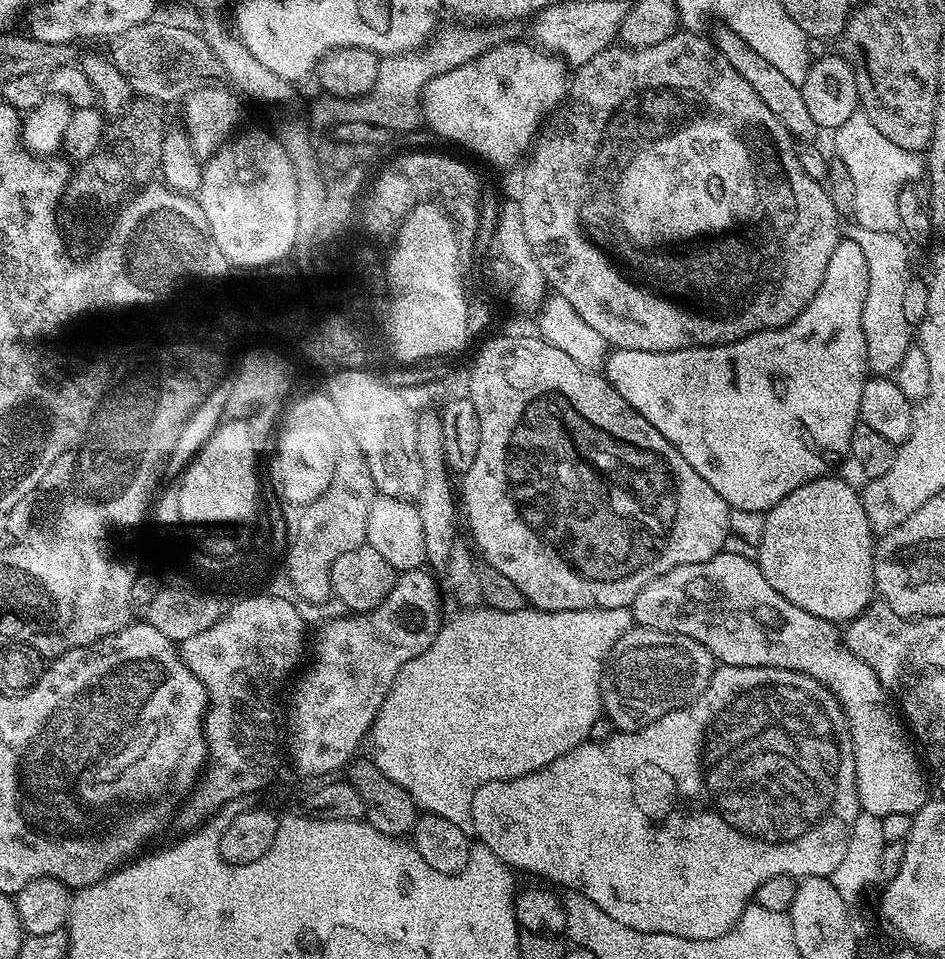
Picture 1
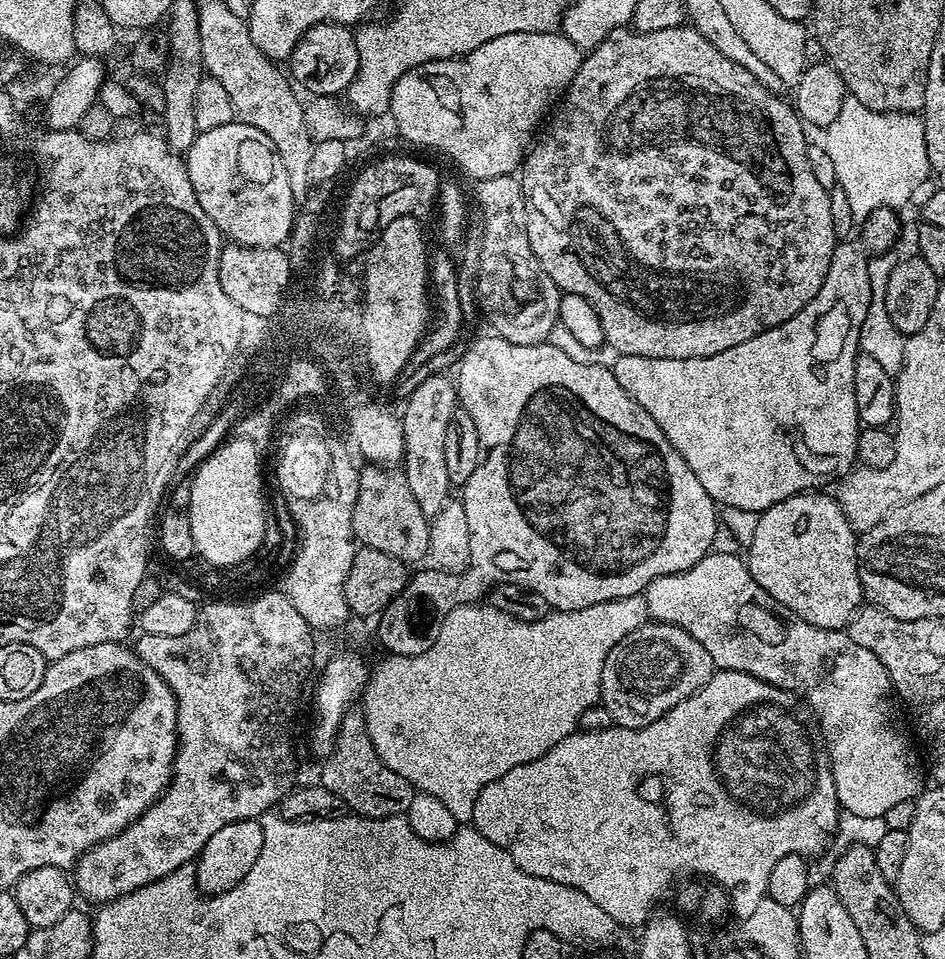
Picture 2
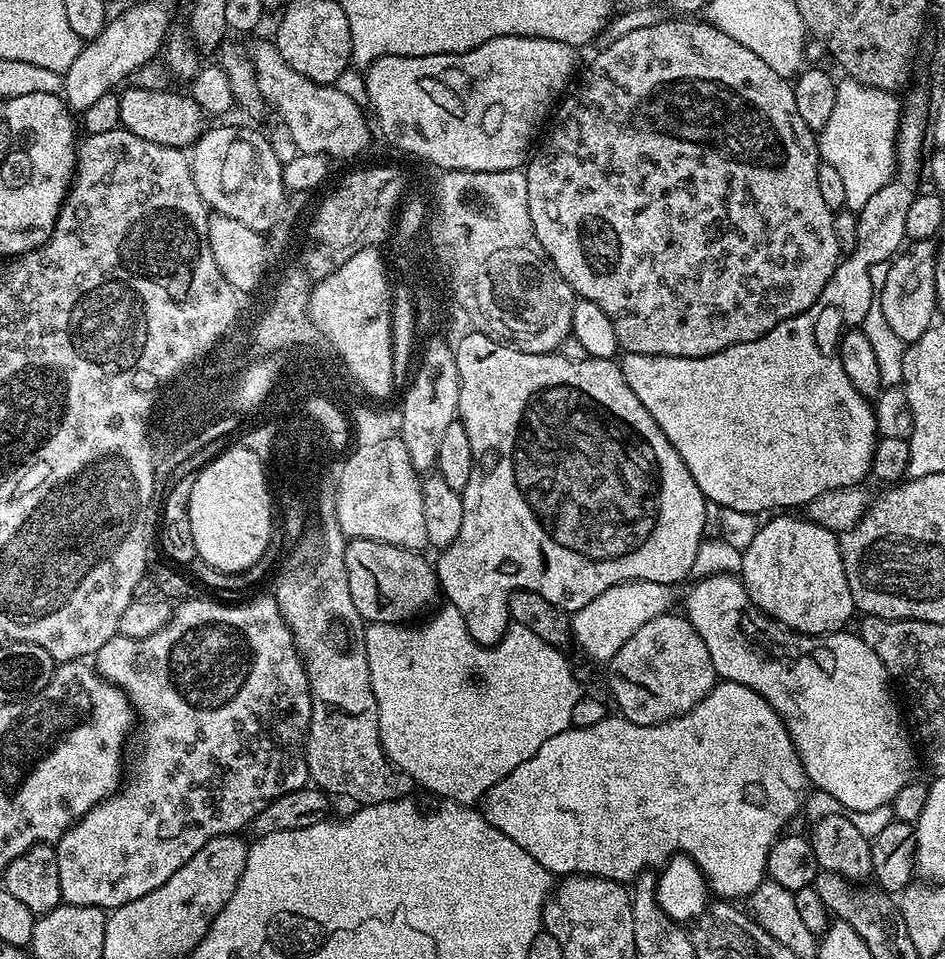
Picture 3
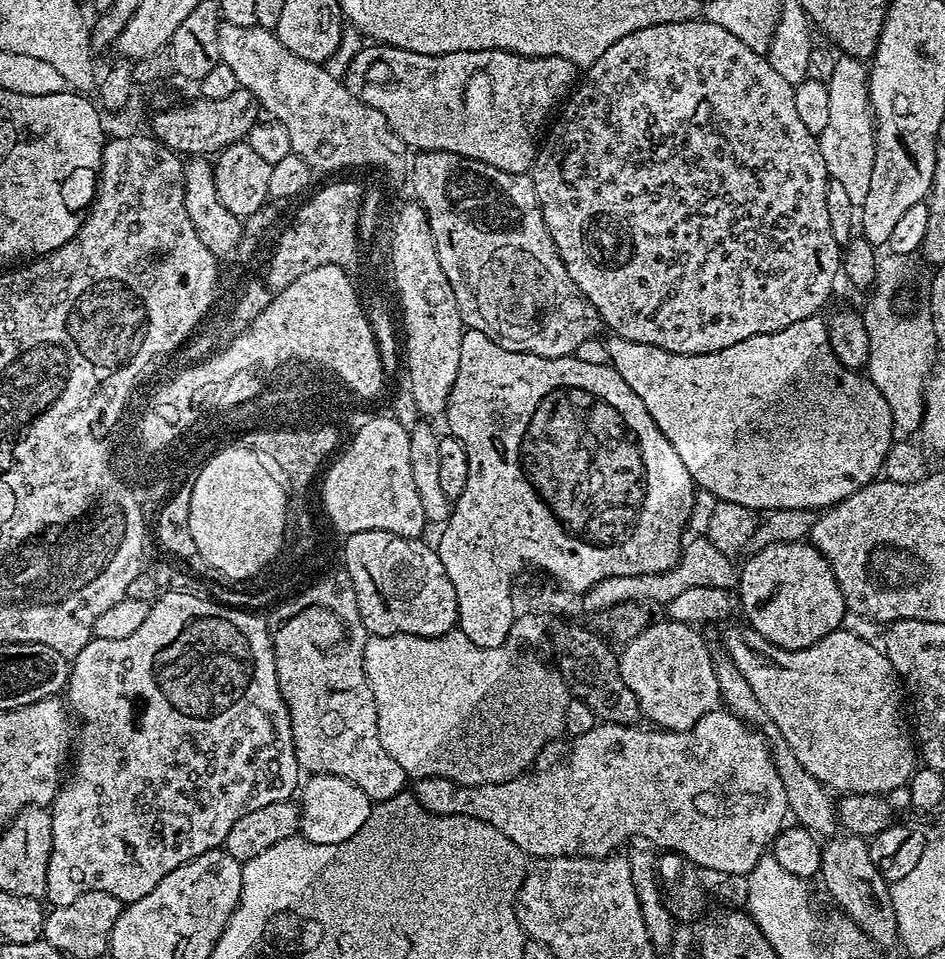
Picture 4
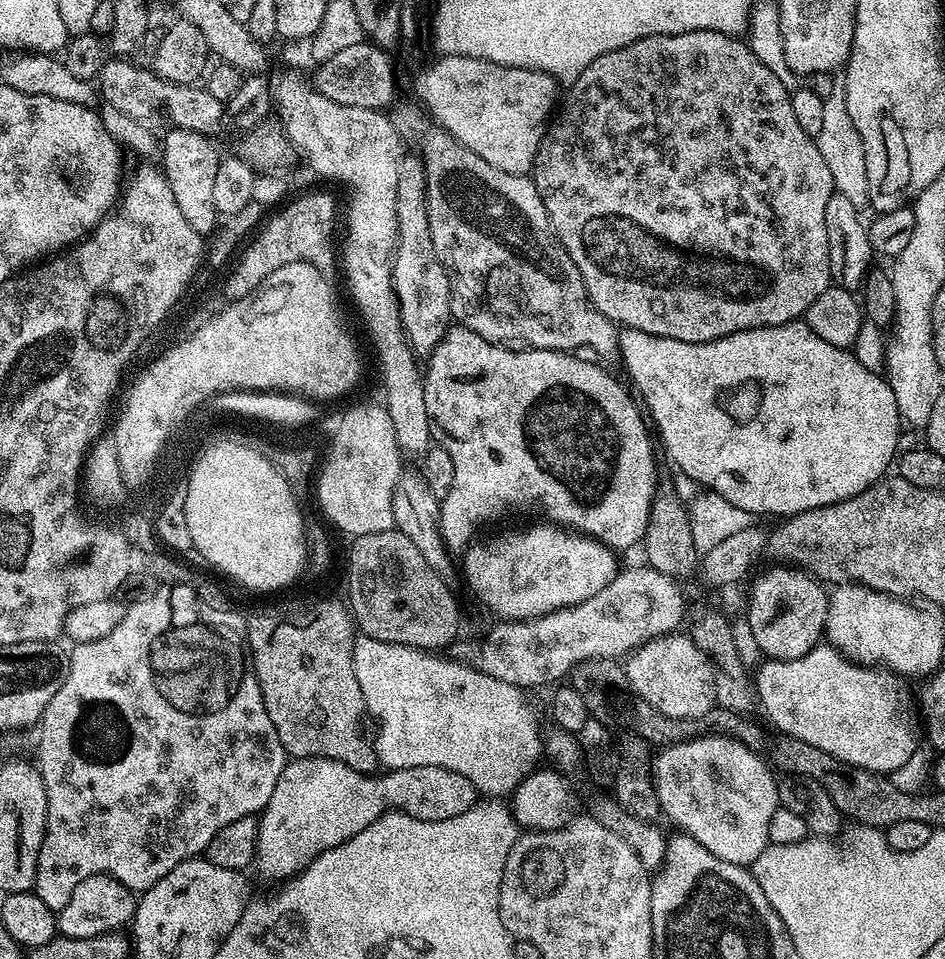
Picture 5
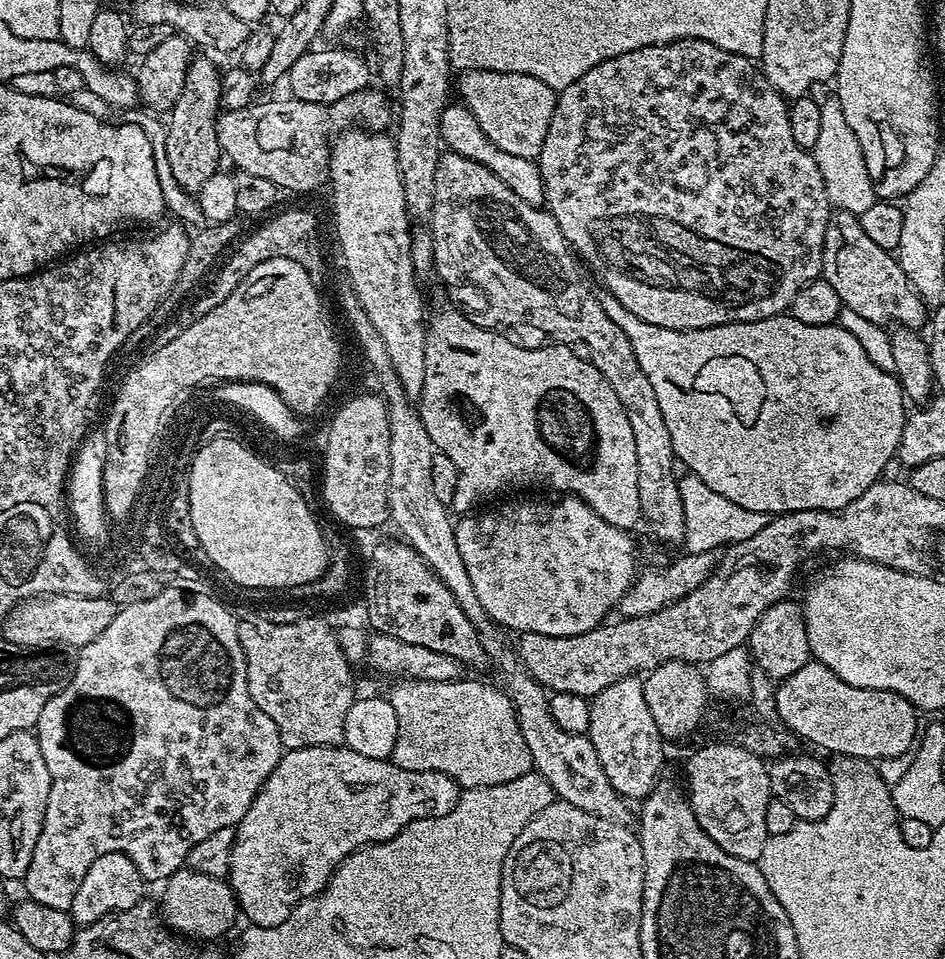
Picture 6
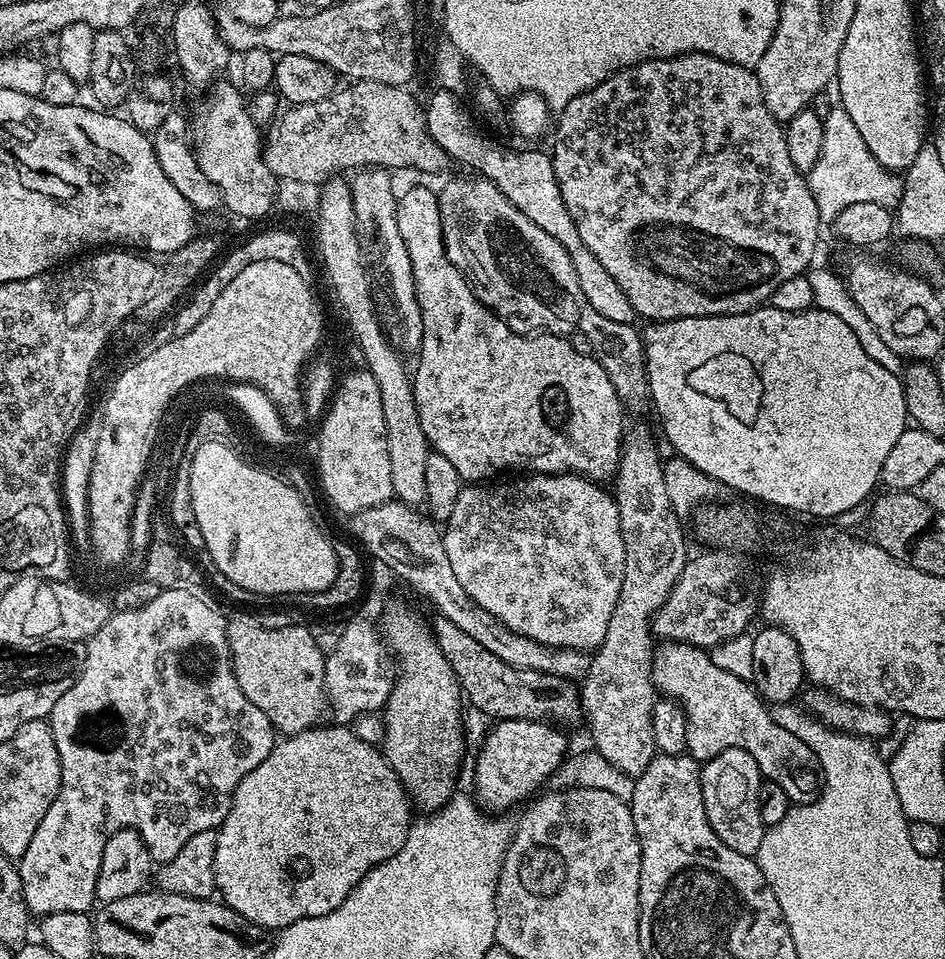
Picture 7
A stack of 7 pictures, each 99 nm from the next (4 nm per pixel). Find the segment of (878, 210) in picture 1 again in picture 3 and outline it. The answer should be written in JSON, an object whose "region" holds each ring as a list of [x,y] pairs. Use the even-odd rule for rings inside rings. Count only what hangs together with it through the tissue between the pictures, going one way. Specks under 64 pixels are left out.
{"region":[[[844,78],[837,83],[834,94],[834,110],[830,114],[826,126],[818,133],[821,161],[829,163],[838,170],[842,178],[843,188],[846,190],[846,205],[849,209],[858,210],[870,202],[873,194],[878,194],[882,186],[886,186],[894,179],[896,171],[896,131],[900,129],[902,115],[901,101],[881,88],[871,88],[862,82],[851,78]]]}

